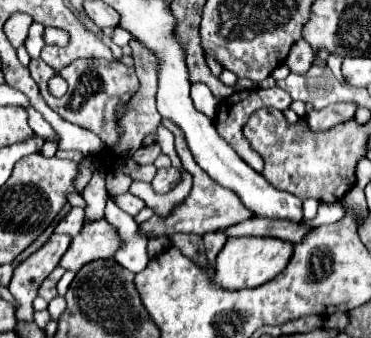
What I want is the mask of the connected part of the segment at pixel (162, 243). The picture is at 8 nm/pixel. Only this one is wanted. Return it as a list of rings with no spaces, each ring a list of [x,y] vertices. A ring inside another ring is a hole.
[[[157,237],[157,239],[151,239],[151,241],[149,241],[149,257],[153,259],[153,257],[161,255],[161,251],[165,251],[169,245],[171,245],[169,237]]]

